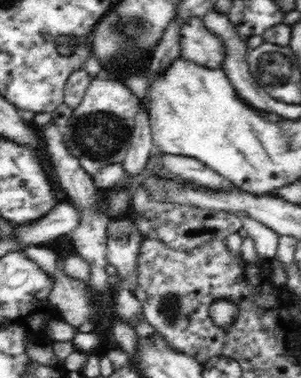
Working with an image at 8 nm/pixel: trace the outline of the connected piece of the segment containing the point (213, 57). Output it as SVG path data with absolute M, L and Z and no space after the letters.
M192 17L182 25L179 44L180 56L196 65L218 69L224 61L221 39L205 28L202 18Z

